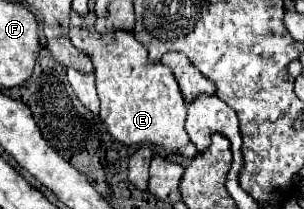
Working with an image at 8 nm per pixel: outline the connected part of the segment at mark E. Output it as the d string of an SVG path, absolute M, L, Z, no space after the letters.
M73 28L69 38L75 48L93 60L97 92L101 100L99 118L113 140L125 146L155 144L161 146L167 154L179 152L185 144L191 142L183 128L187 106L173 74L161 62L149 62L147 48L141 46L131 32L89 32L85 28Z

